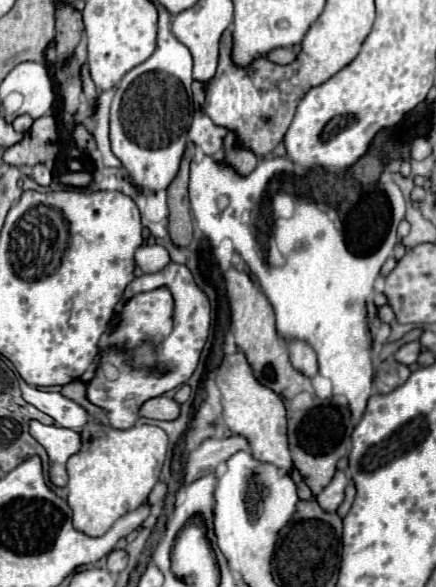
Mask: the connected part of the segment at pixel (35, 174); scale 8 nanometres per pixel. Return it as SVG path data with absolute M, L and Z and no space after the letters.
M36 165L36 167L32 167L32 179L38 185L48 187L52 183L52 169L48 165Z

